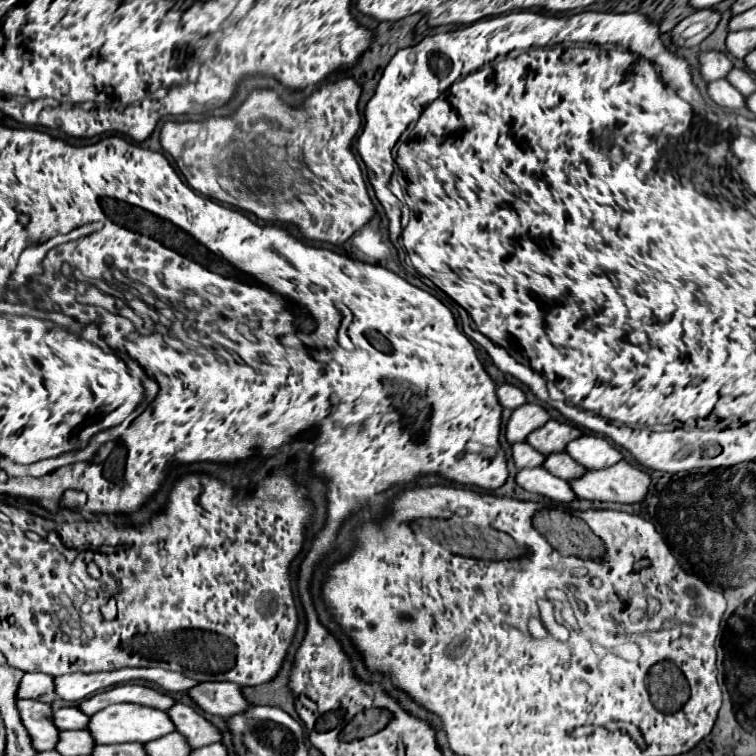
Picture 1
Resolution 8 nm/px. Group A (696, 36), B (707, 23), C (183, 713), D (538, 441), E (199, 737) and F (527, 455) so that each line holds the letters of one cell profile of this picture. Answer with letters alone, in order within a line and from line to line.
A B
C E
D
F

